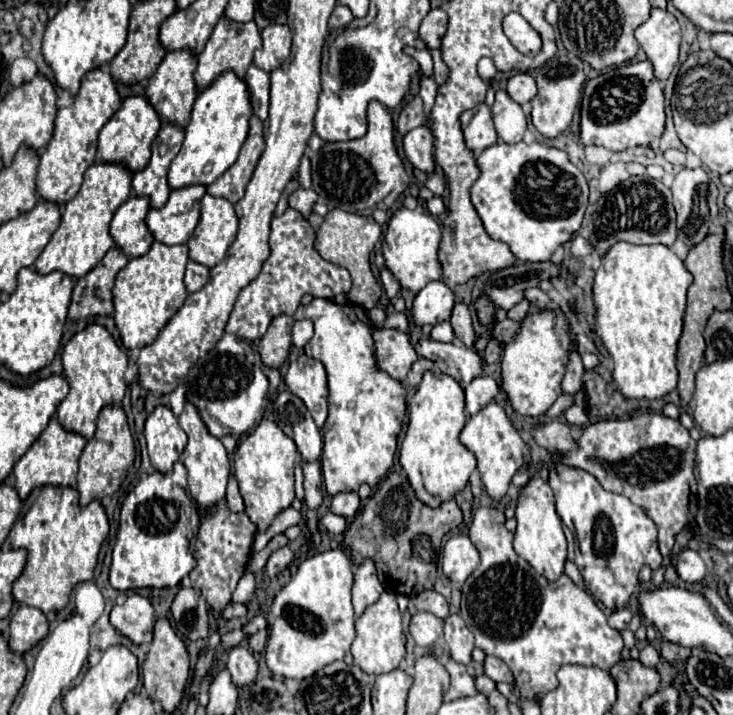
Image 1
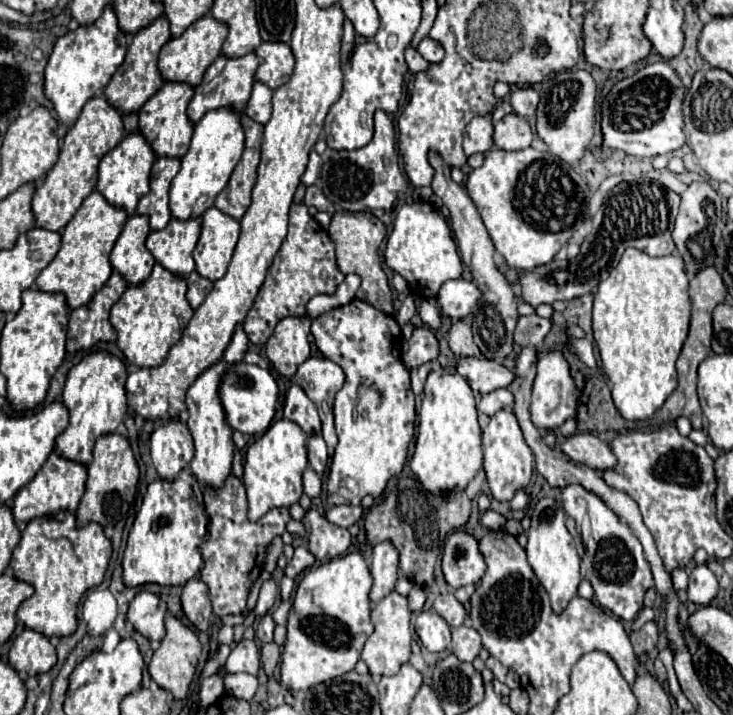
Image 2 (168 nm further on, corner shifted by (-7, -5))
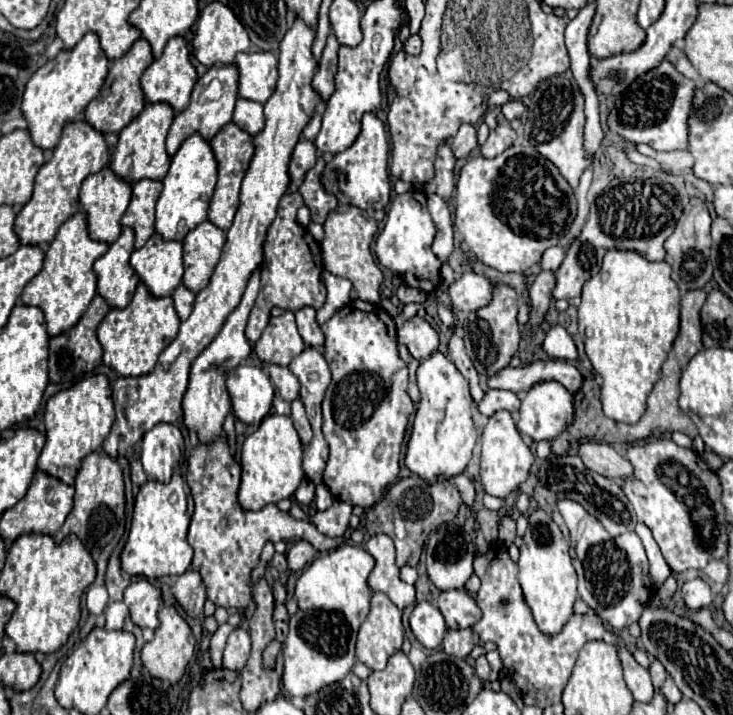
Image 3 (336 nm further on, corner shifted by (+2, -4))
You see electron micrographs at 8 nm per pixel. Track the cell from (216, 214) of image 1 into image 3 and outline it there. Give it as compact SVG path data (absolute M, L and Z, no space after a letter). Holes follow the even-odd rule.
M209 220L201 222L193 232L183 240L183 284L191 292L199 292L209 284L209 278L219 262L221 248L225 244L225 232L211 224Z

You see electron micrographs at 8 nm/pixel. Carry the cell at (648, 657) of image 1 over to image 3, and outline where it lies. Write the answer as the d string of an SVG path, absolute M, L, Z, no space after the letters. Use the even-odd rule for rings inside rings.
M653 660L651 662L651 668L649 668L649 674L651 674L651 678L653 678L653 686L655 686L655 690L659 692L661 690L661 686L663 686L663 682L667 680L667 670L661 666L661 662L659 660Z

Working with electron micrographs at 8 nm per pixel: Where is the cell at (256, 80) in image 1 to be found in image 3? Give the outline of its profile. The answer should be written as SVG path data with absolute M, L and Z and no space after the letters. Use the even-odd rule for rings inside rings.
M239 98L237 104L235 104L233 122L235 122L241 130L249 132L249 136L257 136L257 132L261 132L261 128L265 126L263 104Z

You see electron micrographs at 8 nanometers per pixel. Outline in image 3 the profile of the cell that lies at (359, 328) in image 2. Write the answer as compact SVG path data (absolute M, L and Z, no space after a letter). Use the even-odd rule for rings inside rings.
M353 300L335 312L321 330L325 334L325 360L333 374L323 398L323 436L329 444L323 482L337 500L371 508L399 476L401 444L413 412L413 402L407 394L407 364L401 360L397 350L395 320L377 304Z

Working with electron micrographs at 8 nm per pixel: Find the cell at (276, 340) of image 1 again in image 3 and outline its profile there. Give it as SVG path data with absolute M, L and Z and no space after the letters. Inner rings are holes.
M283 312L277 318L271 318L261 338L255 342L255 352L263 362L289 366L295 356L305 350L305 342L297 332L295 314Z

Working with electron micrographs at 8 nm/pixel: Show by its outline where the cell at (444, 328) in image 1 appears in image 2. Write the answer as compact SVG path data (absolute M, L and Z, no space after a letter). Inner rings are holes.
M422 299L420 307L418 307L418 313L420 313L420 319L426 327L430 329L440 329L442 321L440 321L440 313L438 313L438 305L434 299Z

